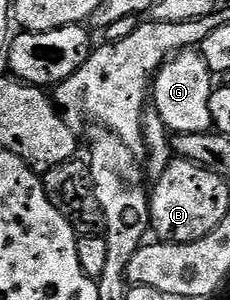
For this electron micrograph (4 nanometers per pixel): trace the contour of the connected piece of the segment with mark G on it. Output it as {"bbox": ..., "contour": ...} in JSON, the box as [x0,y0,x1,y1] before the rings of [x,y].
{"bbox":[152,48,214,134],"contour":[[[197,48],[183,49],[175,53],[152,78],[152,108],[164,119],[171,134],[209,133],[214,120],[210,110],[212,74],[208,63]]]}

